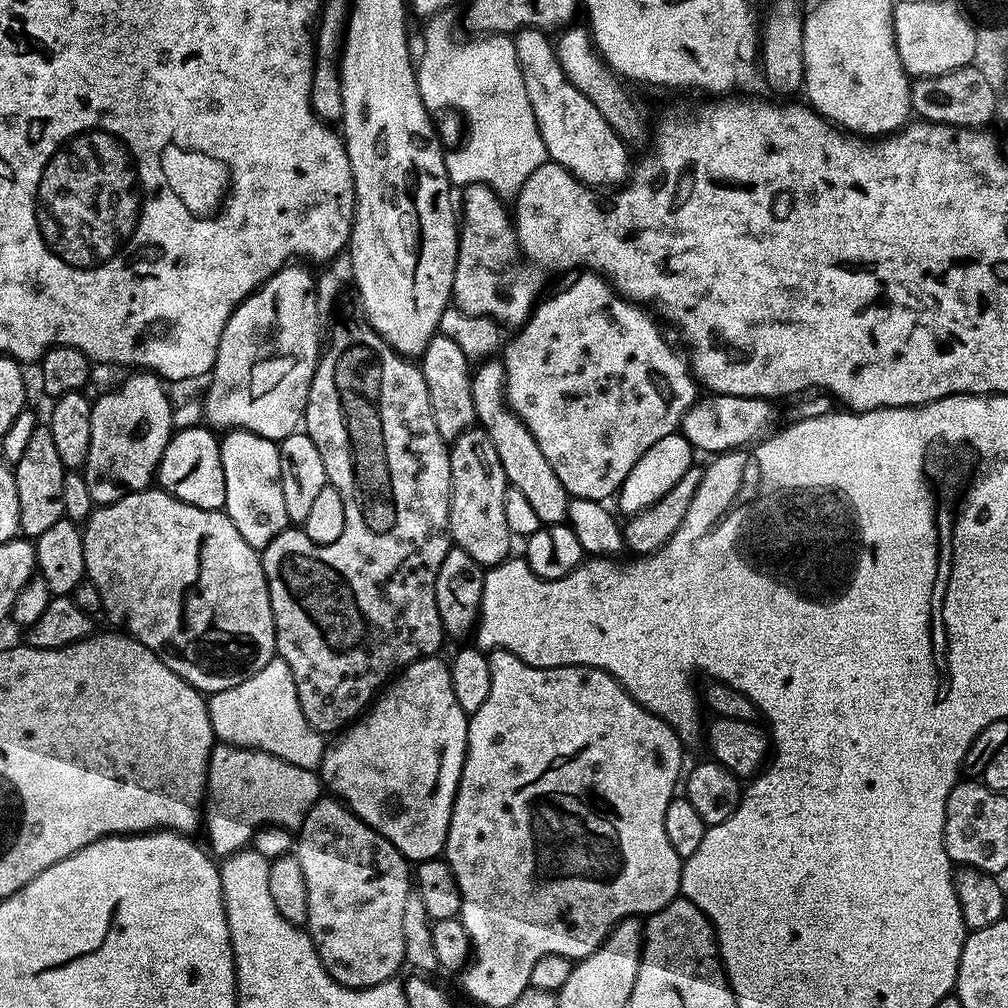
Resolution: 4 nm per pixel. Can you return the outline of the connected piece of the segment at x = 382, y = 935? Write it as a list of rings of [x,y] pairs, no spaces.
[[[321,798],[306,814],[303,824],[298,829],[298,835],[294,840],[294,855],[302,866],[302,874],[306,882],[306,894],[308,895],[308,919],[306,931],[312,937],[312,943],[316,946],[316,953],[320,960],[328,968],[329,973],[337,982],[350,988],[366,988],[395,977],[400,971],[400,964],[405,963],[404,958],[404,935],[402,934],[402,910],[406,910],[406,898],[410,891],[410,864],[409,861],[397,850],[386,837],[360,819],[347,804],[339,799]]]

